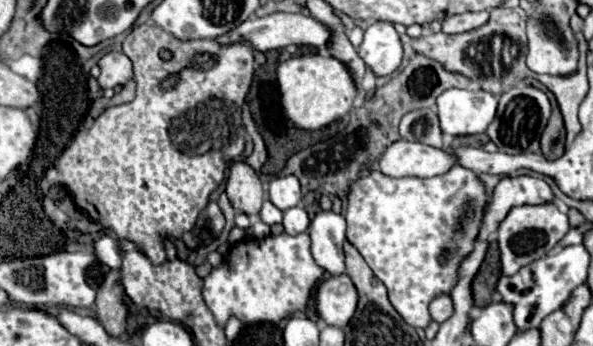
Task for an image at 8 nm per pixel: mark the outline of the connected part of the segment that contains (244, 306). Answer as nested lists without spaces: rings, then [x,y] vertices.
[[[283,232],[279,236],[269,236],[263,240],[247,238],[247,240],[233,244],[225,264],[219,268],[213,268],[213,272],[203,280],[203,298],[221,328],[225,328],[225,324],[231,316],[237,316],[245,324],[251,324],[251,322],[277,324],[287,314],[291,314],[295,310],[301,310],[301,312],[305,310],[309,294],[315,288],[317,280],[321,280],[321,276],[323,276],[323,268],[319,268],[315,264],[313,256],[309,252],[309,236],[307,234],[289,236]]]

